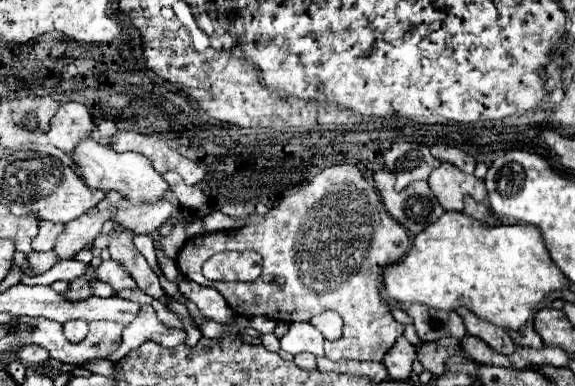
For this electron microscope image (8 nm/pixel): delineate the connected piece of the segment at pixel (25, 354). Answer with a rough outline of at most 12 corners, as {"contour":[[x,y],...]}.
{"contour":[[26,346],[18,358],[30,366],[38,366],[48,358],[44,350]]}

